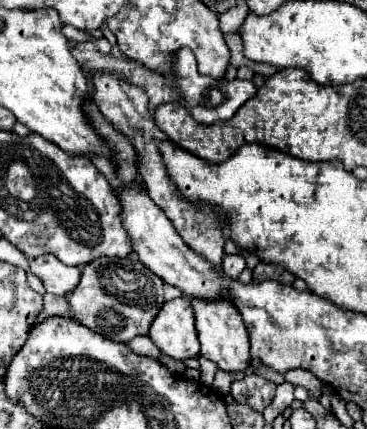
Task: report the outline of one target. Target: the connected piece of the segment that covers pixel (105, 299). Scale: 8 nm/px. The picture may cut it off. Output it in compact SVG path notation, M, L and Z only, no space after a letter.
M130 256L126 258L98 258L84 266L80 284L66 294L74 318L90 330L114 342L130 342L134 336L148 334L148 326L158 314L164 292L162 278Z

